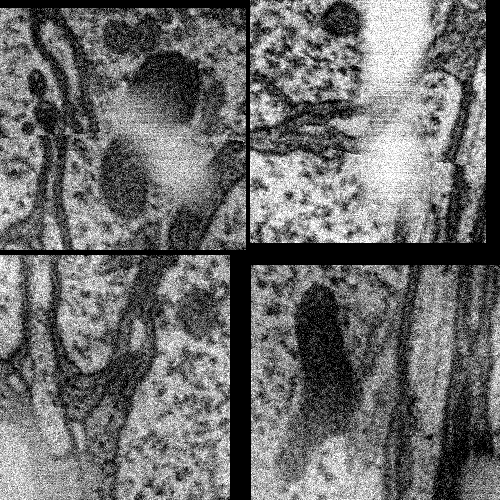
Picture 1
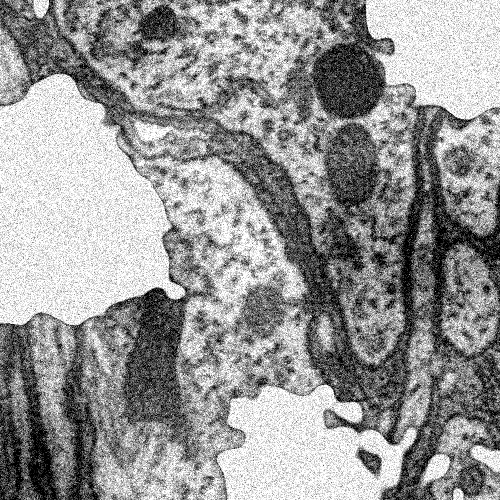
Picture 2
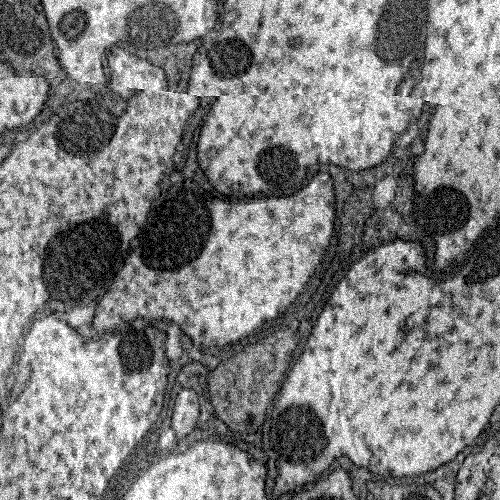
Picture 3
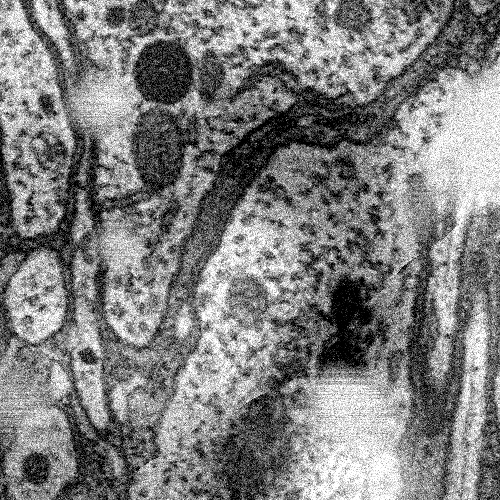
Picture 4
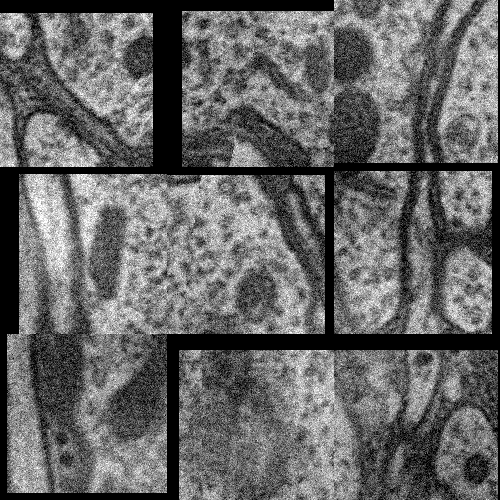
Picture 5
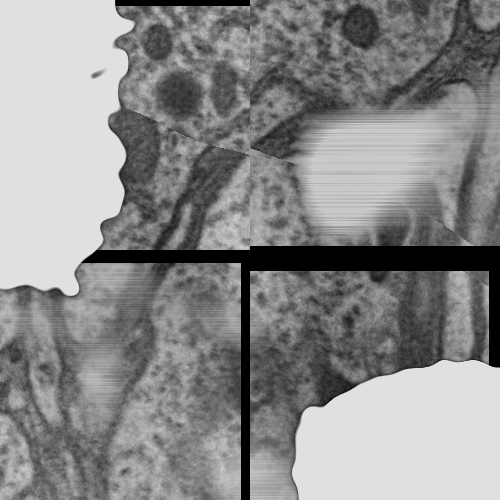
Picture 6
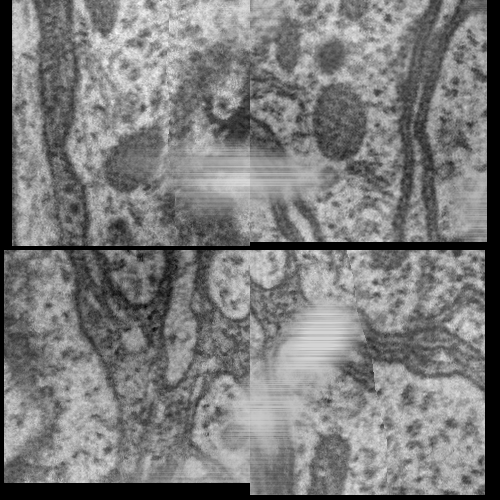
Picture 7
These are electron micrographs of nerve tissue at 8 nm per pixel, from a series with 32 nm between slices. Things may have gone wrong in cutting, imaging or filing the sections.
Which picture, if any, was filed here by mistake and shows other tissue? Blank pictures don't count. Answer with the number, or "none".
3

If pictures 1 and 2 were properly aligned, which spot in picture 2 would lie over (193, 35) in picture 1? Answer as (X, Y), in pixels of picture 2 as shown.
(319, 26)

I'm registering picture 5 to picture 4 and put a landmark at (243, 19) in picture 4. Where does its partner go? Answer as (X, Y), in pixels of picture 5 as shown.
(284, 17)

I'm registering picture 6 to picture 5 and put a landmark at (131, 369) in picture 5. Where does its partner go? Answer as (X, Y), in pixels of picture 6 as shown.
(343, 365)

